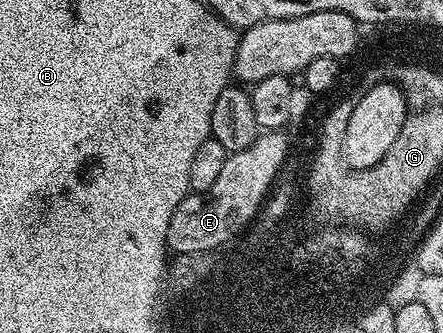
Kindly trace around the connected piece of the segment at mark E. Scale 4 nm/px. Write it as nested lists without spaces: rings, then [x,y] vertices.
[[[269,131],[256,137],[245,149],[230,152],[213,186],[189,193],[177,209],[173,209],[167,230],[168,252],[175,255],[205,254],[226,248],[234,235],[241,234],[246,227],[248,230],[255,223],[260,207],[286,161],[288,150],[289,139],[287,141],[279,131]]]

